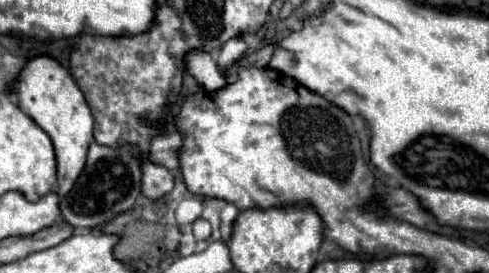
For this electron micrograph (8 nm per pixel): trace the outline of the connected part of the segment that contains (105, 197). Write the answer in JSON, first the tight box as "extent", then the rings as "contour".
{"extent":[61,143,141,229],"contour":[[[93,143],[81,177],[77,179],[69,195],[61,199],[61,215],[75,229],[99,227],[111,221],[115,215],[131,209],[139,193],[141,193],[141,169],[139,169],[139,161],[133,157],[133,149],[127,145],[121,145],[119,149],[111,149]]]}

